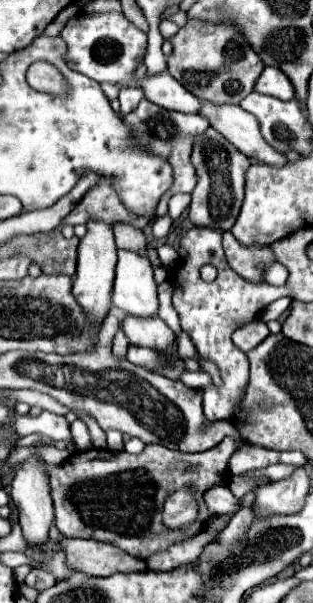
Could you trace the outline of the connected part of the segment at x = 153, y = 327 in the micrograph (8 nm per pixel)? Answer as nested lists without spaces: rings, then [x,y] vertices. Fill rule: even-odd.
[[[126,316],[122,320],[122,326],[132,344],[146,346],[146,348],[152,348],[158,352],[166,352],[176,340],[176,334],[158,316],[154,316],[154,318]]]

